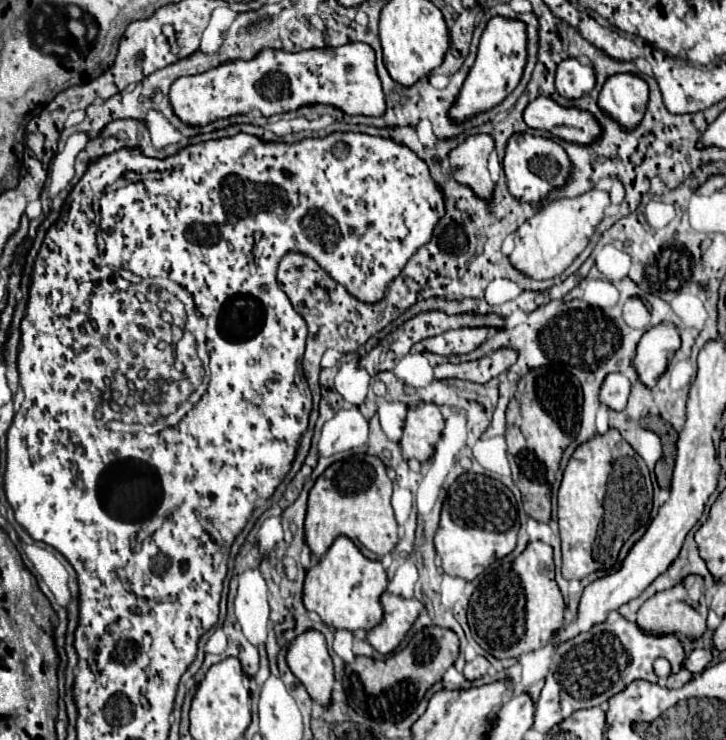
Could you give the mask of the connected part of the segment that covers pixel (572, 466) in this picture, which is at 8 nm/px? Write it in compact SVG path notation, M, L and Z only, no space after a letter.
M610 428L604 436L596 434L592 440L578 446L564 470L564 478L558 490L562 576L566 580L582 580L596 570L612 568L624 542L640 526L648 524L650 510L650 472L644 460L634 452L630 444L624 442L618 430Z

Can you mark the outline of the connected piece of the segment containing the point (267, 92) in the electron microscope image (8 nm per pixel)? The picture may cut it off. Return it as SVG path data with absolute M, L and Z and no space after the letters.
M350 42L348 46L338 46L338 48L332 48L332 50L304 50L304 52L296 52L296 54L286 54L282 50L264 50L264 54L258 54L256 58L252 58L252 62L228 62L228 66L218 66L216 70L208 70L208 74L196 74L196 76L178 78L170 86L168 100L170 100L170 106L172 106L174 114L188 126L206 126L206 124L212 124L212 122L216 122L220 118L230 118L230 116L236 116L236 114L250 114L252 110L260 110L262 116L274 116L274 114L292 112L292 110L298 110L298 108L310 106L310 104L312 106L314 104L330 104L330 106L342 110L348 116L358 116L358 114L360 116L382 116L386 112L382 84L380 84L380 78L376 74L376 66L374 66L374 50L370 46L364 46L362 42Z

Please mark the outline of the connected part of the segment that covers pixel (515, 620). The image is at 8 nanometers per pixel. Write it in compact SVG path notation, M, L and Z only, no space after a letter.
M530 542L508 566L496 560L470 598L474 610L472 638L494 658L518 658L544 648L564 626L564 600L554 580L552 548L544 542Z

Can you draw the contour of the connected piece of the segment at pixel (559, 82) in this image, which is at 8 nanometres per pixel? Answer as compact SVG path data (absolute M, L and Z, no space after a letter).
M568 58L560 62L556 70L556 90L560 96L574 100L582 94L590 92L596 84L596 76L592 66L580 64L576 58Z

